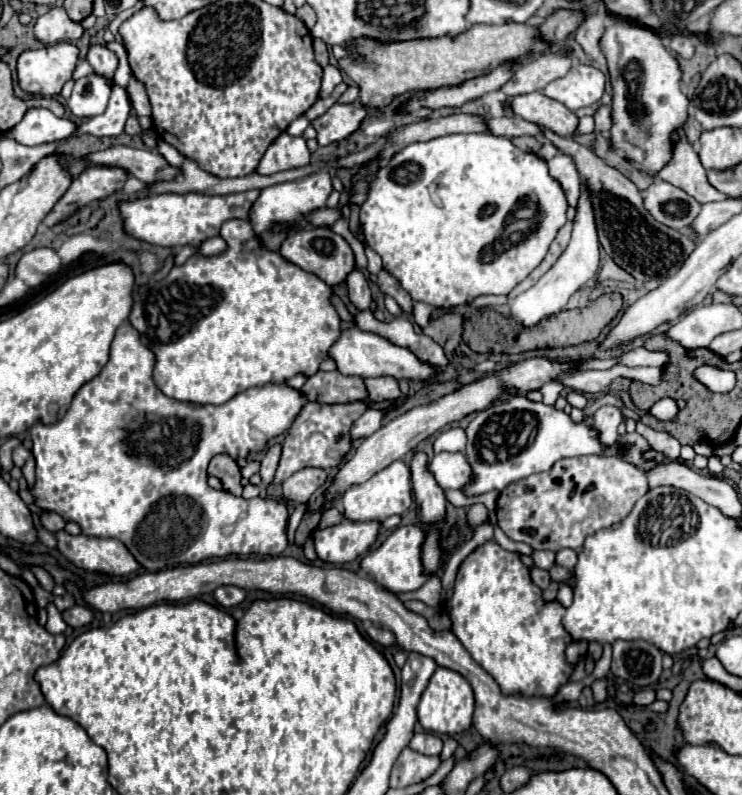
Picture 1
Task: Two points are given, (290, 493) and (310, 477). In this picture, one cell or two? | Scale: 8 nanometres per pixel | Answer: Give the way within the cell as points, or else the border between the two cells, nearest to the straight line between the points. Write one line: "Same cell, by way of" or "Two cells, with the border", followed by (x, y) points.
Same cell, by way of (295, 480)

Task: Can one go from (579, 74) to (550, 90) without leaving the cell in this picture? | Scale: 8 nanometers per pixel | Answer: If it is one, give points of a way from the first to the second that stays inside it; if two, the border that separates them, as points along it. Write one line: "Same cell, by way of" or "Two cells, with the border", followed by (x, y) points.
Same cell, by way of (564, 83)

